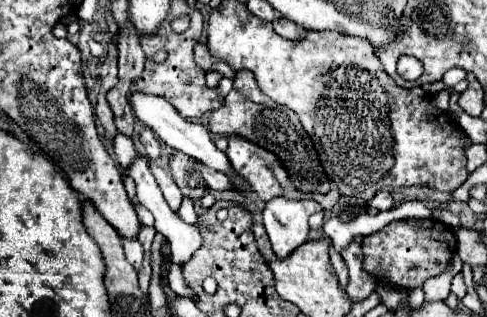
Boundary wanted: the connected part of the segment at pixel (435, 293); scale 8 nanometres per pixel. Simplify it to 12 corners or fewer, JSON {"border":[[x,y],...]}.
{"border":[[455,253],[441,275],[423,285],[425,299],[447,299],[451,279],[461,273],[461,261]]}

